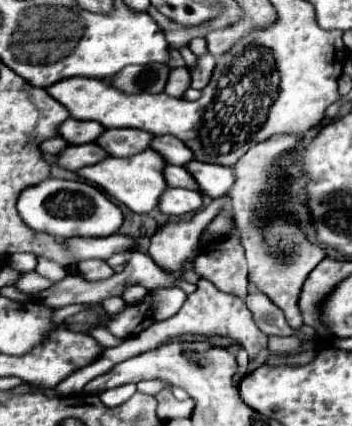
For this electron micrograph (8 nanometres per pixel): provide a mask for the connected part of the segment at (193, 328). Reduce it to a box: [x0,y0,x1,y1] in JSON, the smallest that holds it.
[54,280,268,396]

